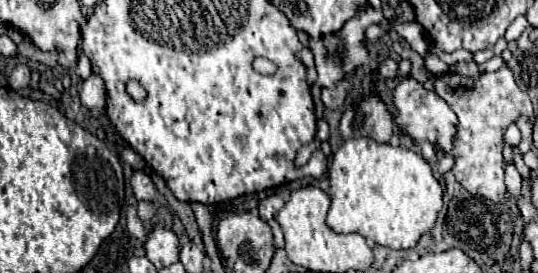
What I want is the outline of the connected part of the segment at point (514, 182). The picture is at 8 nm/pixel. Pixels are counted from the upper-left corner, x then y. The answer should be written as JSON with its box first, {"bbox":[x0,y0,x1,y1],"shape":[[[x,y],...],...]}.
{"bbox":[504,162,522,196],"shape":[[[504,162],[504,172],[506,172],[506,186],[514,196],[520,196],[520,184],[522,184],[522,176],[518,174],[516,166],[510,162]]]}

